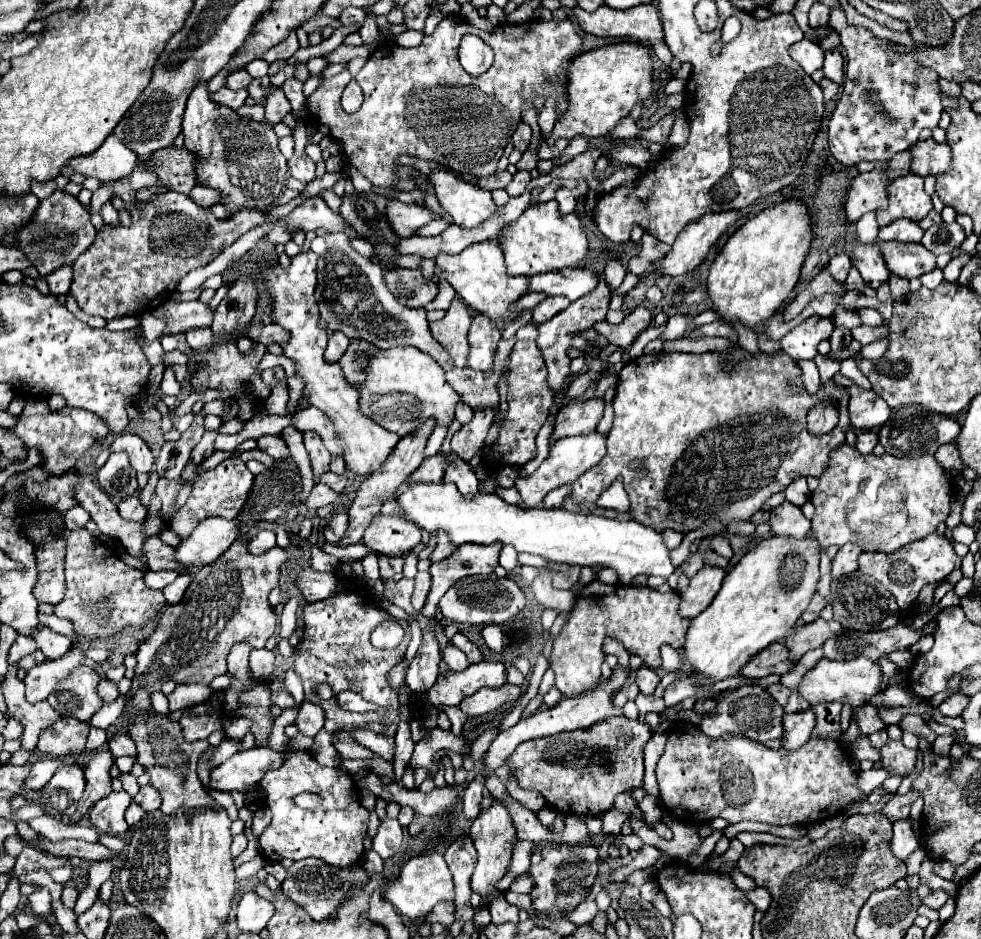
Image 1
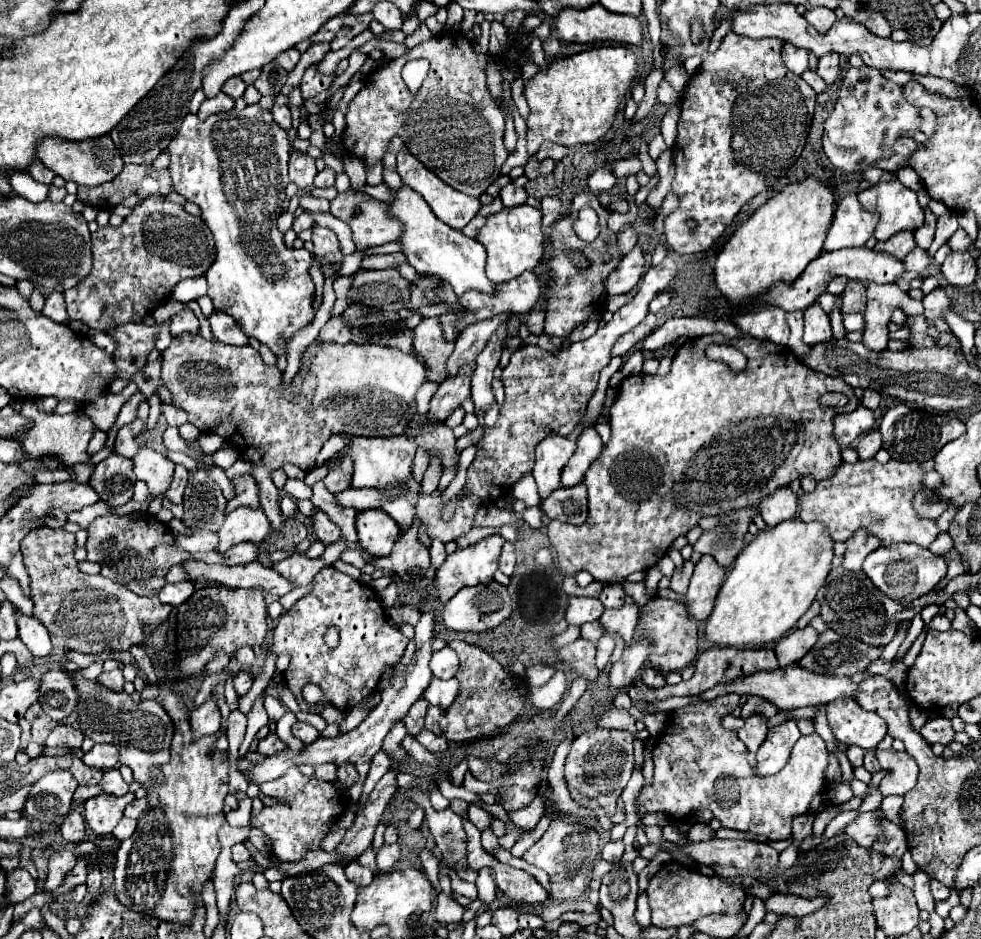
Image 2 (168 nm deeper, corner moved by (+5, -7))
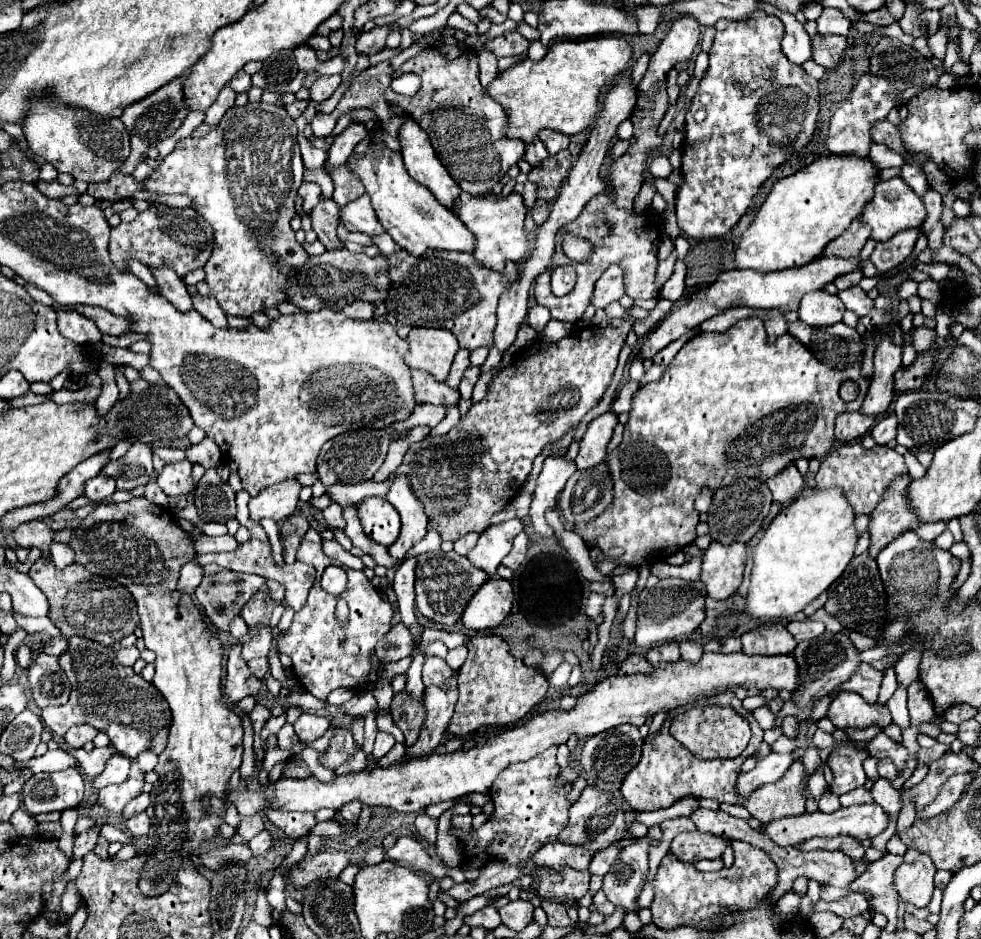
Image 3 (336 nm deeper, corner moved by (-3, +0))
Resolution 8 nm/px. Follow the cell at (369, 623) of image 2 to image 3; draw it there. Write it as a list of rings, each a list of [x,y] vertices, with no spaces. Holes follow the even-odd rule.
[[[309,528],[307,534],[303,536],[297,548],[297,560],[311,564],[317,570],[317,580],[309,592],[307,604],[303,606],[301,612],[295,614],[291,630],[285,632],[285,636],[277,638],[277,650],[293,660],[293,672],[297,680],[301,680],[303,688],[323,702],[337,688],[351,688],[351,690],[365,688],[371,670],[369,654],[375,648],[375,644],[391,630],[389,626],[389,620],[393,616],[391,604],[381,598],[379,590],[371,586],[371,582],[361,570],[351,570],[343,566],[349,576],[349,588],[343,594],[349,615],[347,622],[341,624],[335,614],[340,599],[327,594],[319,584],[323,570],[333,562],[323,554],[321,536],[315,528]]]

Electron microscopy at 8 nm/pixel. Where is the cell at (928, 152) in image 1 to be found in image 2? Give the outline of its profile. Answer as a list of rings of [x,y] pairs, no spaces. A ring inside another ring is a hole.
[[[903,137],[903,139],[899,139],[899,141],[895,143],[891,155],[885,157],[885,159],[879,159],[879,161],[875,163],[875,167],[885,169],[885,171],[891,171],[891,173],[897,173],[901,165],[909,165],[909,159],[911,159],[911,155],[919,149],[919,145],[921,145],[921,143],[917,143],[915,139]]]

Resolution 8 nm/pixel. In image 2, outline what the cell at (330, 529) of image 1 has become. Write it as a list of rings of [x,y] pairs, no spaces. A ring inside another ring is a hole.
[[[317,509],[315,515],[313,515],[313,529],[315,529],[317,537],[319,537],[325,545],[341,539],[339,527],[335,527],[335,523],[331,523],[331,519],[329,519],[323,511],[319,511],[319,509]]]

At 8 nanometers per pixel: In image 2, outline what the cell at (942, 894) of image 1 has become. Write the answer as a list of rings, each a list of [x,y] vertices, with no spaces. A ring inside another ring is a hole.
[[[931,881],[931,895],[935,901],[947,901],[949,899],[949,887],[945,887],[939,881]]]

